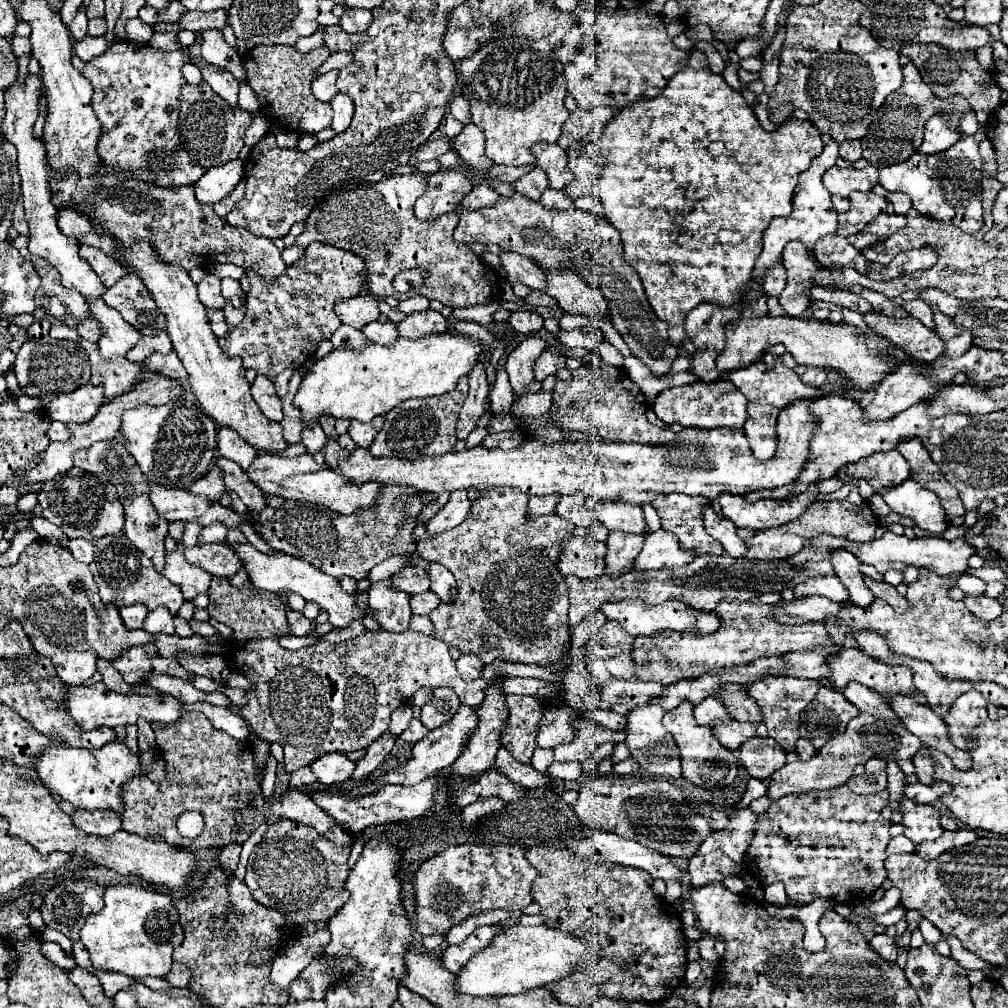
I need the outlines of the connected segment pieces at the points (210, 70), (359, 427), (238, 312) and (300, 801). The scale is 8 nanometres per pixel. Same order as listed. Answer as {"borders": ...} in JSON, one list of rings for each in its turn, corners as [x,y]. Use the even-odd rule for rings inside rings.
{"borders":[[[[195,32],[195,42],[189,46],[189,52],[191,56],[195,58],[195,66],[201,70],[203,74],[203,80],[213,88],[213,92],[217,92],[225,102],[229,102],[233,108],[239,108],[239,102],[237,102],[237,92],[239,92],[239,82],[227,72],[227,70],[221,70],[213,64],[209,64],[203,56],[201,56],[201,32]]],[[[377,416],[373,418],[373,422],[357,422],[353,420],[351,426],[349,426],[349,436],[353,438],[353,442],[361,448],[369,448],[371,442],[375,440],[377,432],[381,430],[381,424],[383,424],[383,416]]],[[[227,300],[227,302],[225,302],[225,306],[223,306],[225,318],[227,318],[227,322],[229,322],[229,324],[233,324],[233,326],[237,326],[237,324],[243,320],[245,310],[247,310],[247,306],[245,306],[245,304],[243,304],[243,306],[239,306],[239,308],[235,308],[229,300]]],[[[285,790],[281,796],[281,816],[307,824],[317,832],[329,830],[335,822],[303,790]]]]}

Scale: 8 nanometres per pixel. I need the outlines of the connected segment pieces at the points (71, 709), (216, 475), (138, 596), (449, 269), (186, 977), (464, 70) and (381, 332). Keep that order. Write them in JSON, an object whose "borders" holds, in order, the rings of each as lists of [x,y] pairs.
{"borders":[[[[97,682],[93,686],[77,686],[77,688],[71,686],[69,688],[67,712],[81,728],[93,730],[93,728],[99,728],[99,726],[115,728],[115,726],[137,724],[139,718],[143,718],[147,722],[175,724],[183,716],[185,704],[179,698],[171,696],[171,694],[153,694],[153,696],[145,696],[145,694],[117,694],[117,692],[109,690],[103,682]]],[[[215,466],[205,474],[201,476],[199,480],[195,480],[189,488],[189,492],[195,492],[195,494],[205,494],[211,502],[219,502],[221,494],[225,492],[225,486],[221,482],[221,470],[217,470]]],[[[103,536],[95,542],[95,558],[89,564],[89,570],[95,576],[95,582],[99,586],[99,596],[105,604],[145,604],[149,610],[155,610],[157,606],[167,606],[171,614],[177,614],[183,606],[185,598],[181,596],[181,590],[177,584],[171,584],[165,576],[157,574],[151,560],[141,554],[125,536]]],[[[413,172],[407,176],[389,176],[377,184],[349,186],[331,194],[319,206],[315,206],[305,222],[303,234],[299,234],[295,242],[281,252],[281,258],[291,266],[301,258],[311,242],[325,242],[363,258],[367,286],[377,298],[393,296],[403,300],[405,296],[399,294],[391,284],[393,276],[403,268],[421,268],[425,270],[425,286],[419,294],[425,294],[429,300],[439,300],[443,306],[469,308],[499,300],[499,272],[483,264],[467,244],[453,240],[459,212],[453,210],[437,220],[427,222],[417,220],[413,214],[417,196],[421,196],[427,188],[425,180],[425,174]]],[[[173,964],[173,968],[171,968],[171,972],[165,976],[167,978],[167,982],[171,984],[171,986],[175,986],[175,988],[185,988],[185,986],[189,986],[189,982],[191,982],[191,970],[189,968],[185,968],[183,964]]],[[[511,36],[505,40],[497,40],[481,48],[473,58],[467,58],[459,64],[459,90],[461,96],[469,102],[473,124],[481,128],[487,140],[487,156],[495,164],[505,166],[523,166],[533,164],[535,158],[531,154],[531,146],[535,142],[557,142],[561,134],[561,124],[569,118],[569,112],[563,106],[567,96],[563,64],[551,50],[545,40],[531,42],[521,36]]],[[[369,322],[361,328],[361,332],[365,334],[367,340],[375,342],[375,344],[389,344],[397,338],[397,330],[395,330],[395,322],[387,322],[387,324],[381,324],[381,322]]]]}

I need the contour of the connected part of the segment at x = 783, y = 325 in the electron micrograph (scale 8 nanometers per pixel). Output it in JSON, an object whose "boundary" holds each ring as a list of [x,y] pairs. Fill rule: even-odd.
{"boundary":[[[741,318],[725,324],[725,346],[717,354],[717,370],[719,374],[729,374],[737,368],[747,368],[753,362],[761,360],[767,348],[783,344],[787,352],[803,366],[827,366],[845,374],[851,386],[869,390],[877,382],[885,378],[885,374],[893,372],[893,366],[881,360],[881,352],[887,348],[893,352],[895,358],[901,362],[913,362],[901,348],[895,348],[893,342],[881,338],[879,334],[859,334],[855,328],[845,324],[831,324],[831,322],[817,322],[813,318]]]}

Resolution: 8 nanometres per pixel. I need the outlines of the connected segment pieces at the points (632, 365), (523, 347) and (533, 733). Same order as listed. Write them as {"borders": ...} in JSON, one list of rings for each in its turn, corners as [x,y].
{"borders":[[[[631,354],[625,356],[624,370],[631,380],[641,388],[649,405],[654,404],[655,398],[662,391],[680,387],[684,384],[692,384],[699,380],[699,378],[690,371],[680,372],[672,377],[656,377],[637,357]]],[[[531,336],[527,340],[523,340],[509,356],[507,356],[507,364],[505,370],[509,374],[509,382],[513,386],[513,394],[515,400],[519,400],[521,396],[529,394],[527,386],[535,380],[533,376],[533,364],[537,360],[537,356],[545,350],[545,340]]],[[[509,694],[505,698],[507,704],[507,724],[501,730],[501,744],[511,752],[511,756],[523,764],[531,762],[531,756],[537,748],[537,730],[539,720],[545,712],[541,700],[533,696]]]]}

